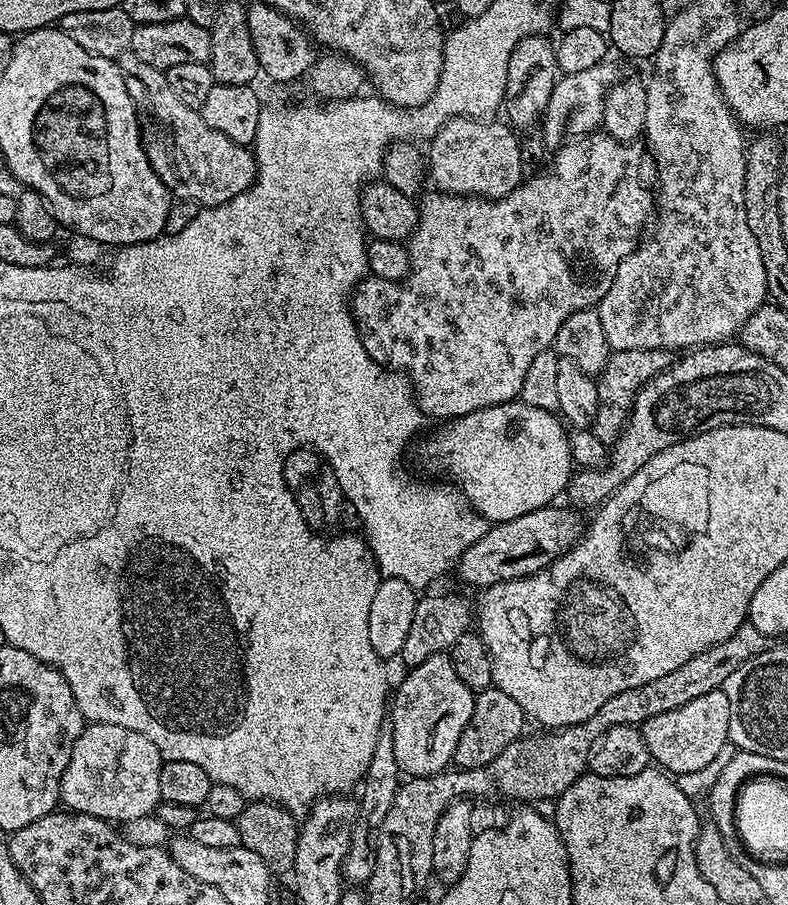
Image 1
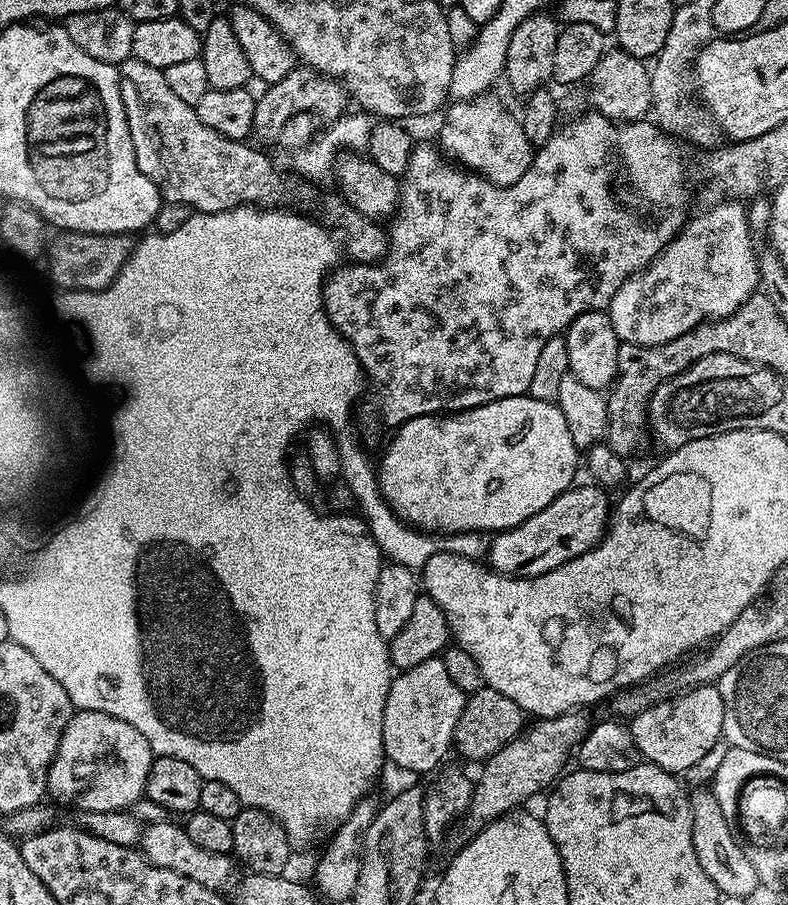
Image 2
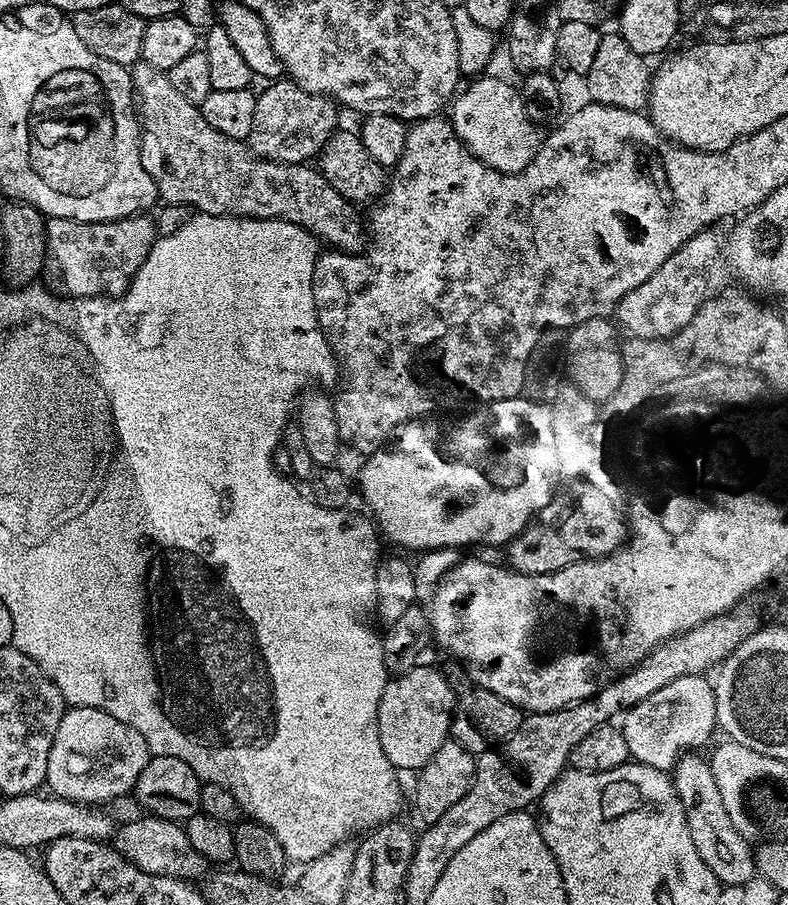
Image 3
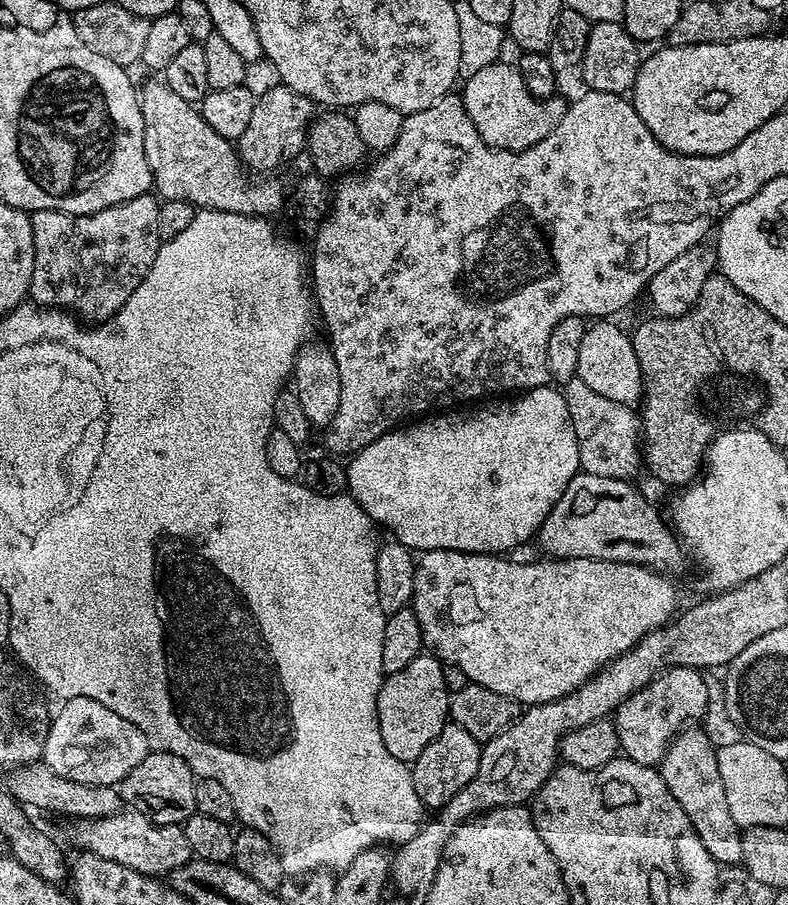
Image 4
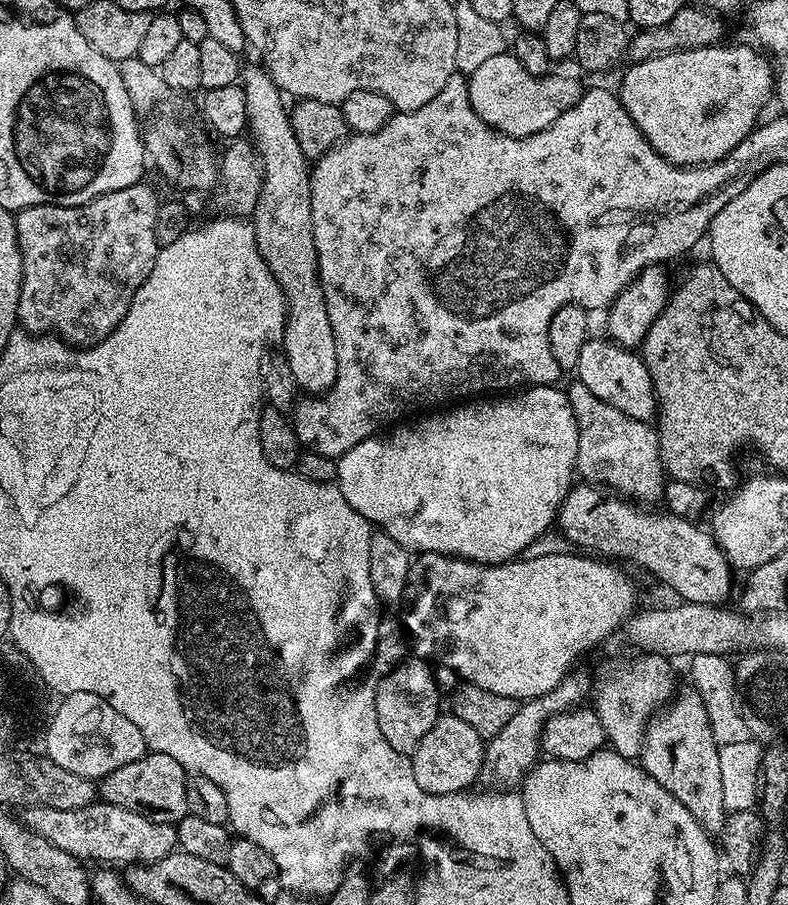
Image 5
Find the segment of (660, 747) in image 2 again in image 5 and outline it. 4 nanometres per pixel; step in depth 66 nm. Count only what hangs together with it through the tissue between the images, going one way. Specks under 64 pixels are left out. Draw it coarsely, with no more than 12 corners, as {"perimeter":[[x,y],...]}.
{"perimeter":[[669,657],[616,660],[595,681],[611,751],[635,761],[677,691]]}

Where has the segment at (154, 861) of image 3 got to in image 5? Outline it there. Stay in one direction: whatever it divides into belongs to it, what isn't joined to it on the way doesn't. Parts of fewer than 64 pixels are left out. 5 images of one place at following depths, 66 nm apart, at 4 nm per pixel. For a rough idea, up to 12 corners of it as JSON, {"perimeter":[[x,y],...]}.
{"perimeter":[[103,802],[23,809],[27,828],[81,862],[152,864],[173,825]]}

